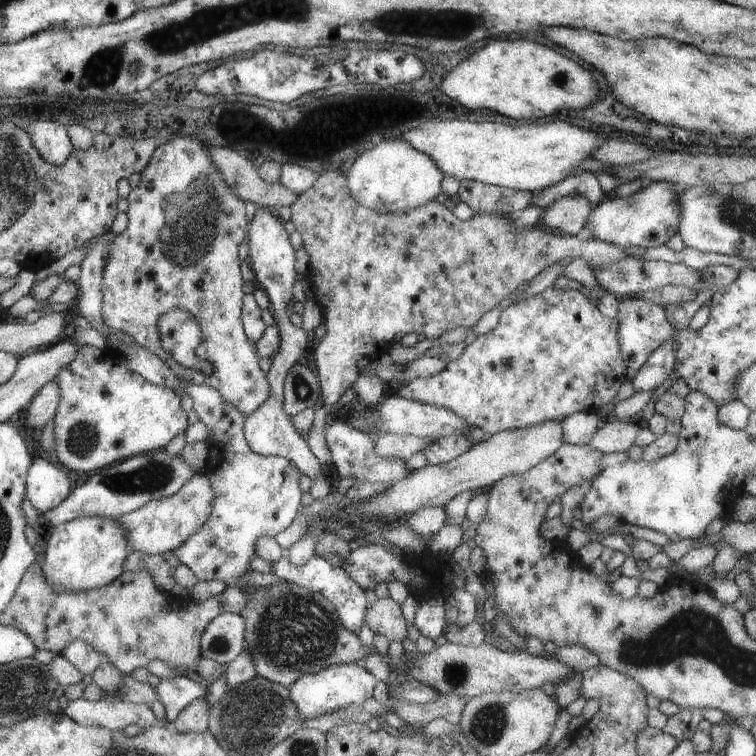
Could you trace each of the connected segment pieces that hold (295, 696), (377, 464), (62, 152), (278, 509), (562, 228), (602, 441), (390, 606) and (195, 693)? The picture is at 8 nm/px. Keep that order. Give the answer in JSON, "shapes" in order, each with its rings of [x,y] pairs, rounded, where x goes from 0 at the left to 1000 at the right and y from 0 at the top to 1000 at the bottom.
{"shapes":[[[[460,877],[459,880],[435,881],[422,890],[401,892],[389,906],[384,907],[385,925],[397,940],[401,951],[431,944],[437,940],[468,931],[479,931],[483,926],[497,923],[497,907],[503,898],[484,886],[479,878]]],[[[433,557],[429,577],[451,634],[467,630],[471,636],[513,640],[536,634],[548,624],[537,618],[538,608],[526,604],[505,606],[499,602],[496,597],[497,578],[489,573],[467,567],[452,557]]],[[[42,160],[33,168],[42,179],[48,198],[70,218],[89,213],[98,198],[89,168],[77,160]]],[[[253,508],[230,519],[239,525],[242,521],[249,521],[255,526],[255,540],[263,556],[275,565],[276,578],[270,585],[276,599],[269,624],[276,630],[286,653],[279,685],[262,705],[249,710],[230,730],[239,746],[246,746],[265,769],[294,769],[300,774],[317,776],[325,783],[331,772],[321,770],[321,762],[331,757],[328,746],[340,735],[337,733],[339,717],[348,709],[364,710],[376,698],[381,698],[397,675],[399,651],[397,651],[398,643],[394,643],[394,627],[386,627],[386,611],[380,606],[365,602],[351,604],[339,601],[331,593],[323,571],[325,550],[307,537],[286,513],[274,508]]],[[[749,258],[722,275],[712,296],[755,311],[770,311],[778,284],[786,274],[775,261]]],[[[810,552],[794,562],[778,589],[799,599],[829,597],[848,569],[843,554],[821,558]]],[[[499,791],[485,800],[483,823],[496,836],[519,847],[533,849],[538,844],[537,819],[532,811],[530,799],[520,791]]],[[[249,893],[212,898],[208,906],[208,922],[218,934],[220,950],[224,955],[222,966],[231,970],[229,955],[235,943],[259,923],[272,923],[275,910],[265,907],[262,902],[251,898]]]]}

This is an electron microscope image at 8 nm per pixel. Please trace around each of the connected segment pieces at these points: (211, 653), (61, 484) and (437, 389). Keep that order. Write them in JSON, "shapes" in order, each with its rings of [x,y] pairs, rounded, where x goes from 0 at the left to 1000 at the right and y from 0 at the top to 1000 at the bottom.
{"shapes":[[[[315,811],[290,812],[274,828],[269,841],[269,866],[272,872],[300,880],[324,858],[324,820]]],[[[56,604],[46,606],[36,624],[33,656],[53,683],[93,656],[93,648],[95,638],[74,614]]],[[[725,380],[668,407],[656,434],[632,443],[585,492],[534,505],[525,522],[597,542],[618,554],[627,566],[635,565],[644,577],[724,556],[743,556],[757,546],[790,544],[807,533],[823,505],[831,503],[819,454],[820,431],[816,419],[799,421],[791,407],[772,394],[769,384]]]]}

